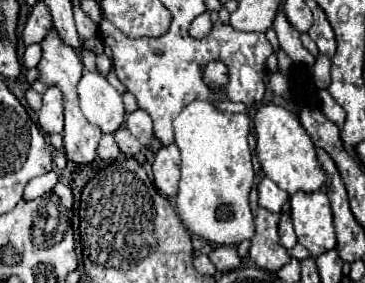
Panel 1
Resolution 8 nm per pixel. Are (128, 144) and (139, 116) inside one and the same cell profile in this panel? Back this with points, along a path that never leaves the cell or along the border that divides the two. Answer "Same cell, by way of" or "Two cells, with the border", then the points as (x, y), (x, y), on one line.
Two cells, with the border (124, 126), (146, 148)

